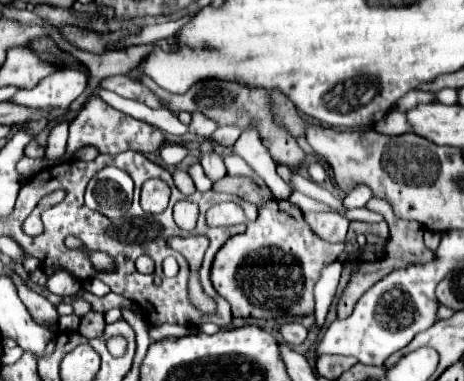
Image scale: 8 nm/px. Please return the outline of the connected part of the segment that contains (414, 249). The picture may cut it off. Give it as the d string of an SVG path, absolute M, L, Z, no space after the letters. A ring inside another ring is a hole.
M373 197L367 203L367 209L371 211L379 211L387 225L389 225L389 241L385 247L386 255L393 255L393 259L397 259L397 263L401 263L401 267L407 265L419 265L419 263L427 263L433 257L433 251L427 249L423 245L423 229L417 223L409 223L399 219L393 213L393 207L383 201Z

